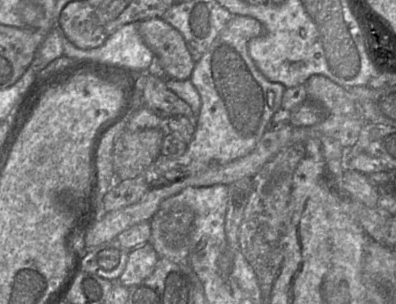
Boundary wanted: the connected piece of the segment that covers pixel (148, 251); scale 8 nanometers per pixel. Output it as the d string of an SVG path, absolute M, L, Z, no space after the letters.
M150 243L130 250L126 267L118 283L130 288L147 279L155 270L159 256Z

